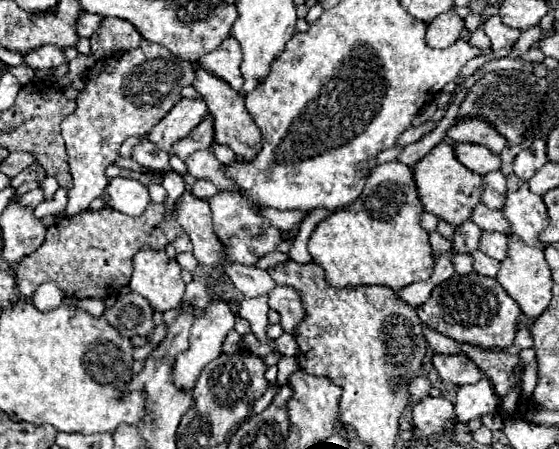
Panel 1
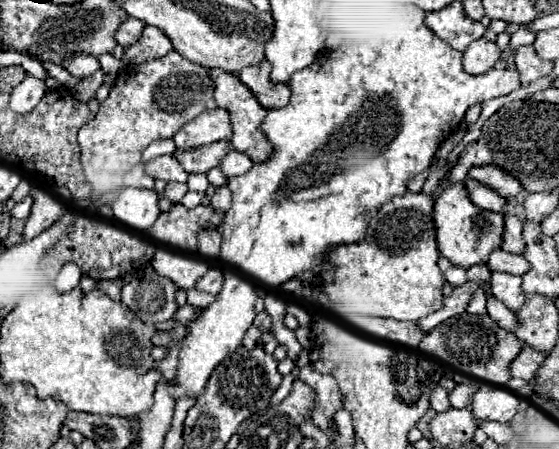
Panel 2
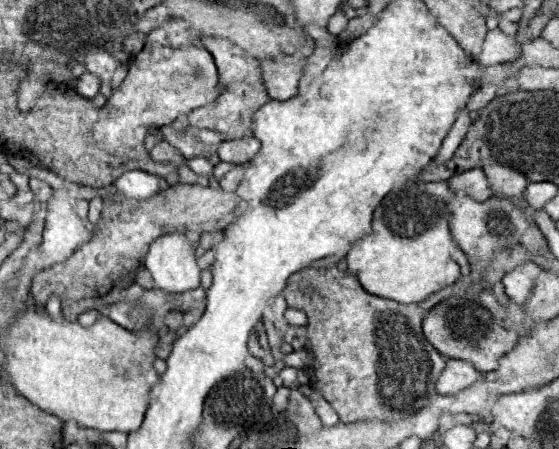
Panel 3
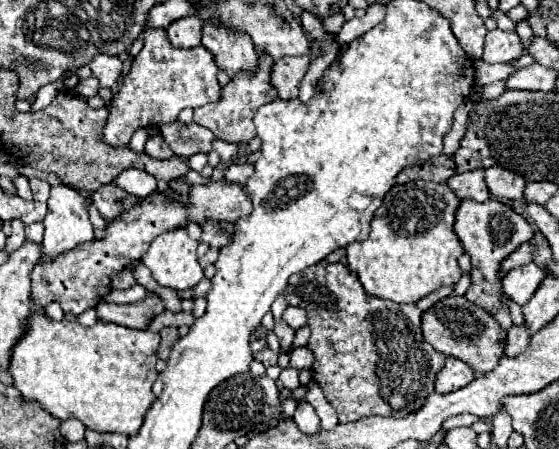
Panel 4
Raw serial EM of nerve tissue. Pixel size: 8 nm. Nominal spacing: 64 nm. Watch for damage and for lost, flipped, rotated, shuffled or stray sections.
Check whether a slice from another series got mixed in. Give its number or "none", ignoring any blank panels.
none

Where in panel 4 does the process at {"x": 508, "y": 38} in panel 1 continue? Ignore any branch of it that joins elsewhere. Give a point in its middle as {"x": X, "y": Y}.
{"x": 546, "y": 53}

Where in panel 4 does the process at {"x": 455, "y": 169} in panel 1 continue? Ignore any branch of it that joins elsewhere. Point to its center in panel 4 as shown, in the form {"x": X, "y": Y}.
{"x": 489, "y": 231}

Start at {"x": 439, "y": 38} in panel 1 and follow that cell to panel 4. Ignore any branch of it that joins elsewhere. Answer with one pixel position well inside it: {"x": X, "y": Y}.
{"x": 501, "y": 48}

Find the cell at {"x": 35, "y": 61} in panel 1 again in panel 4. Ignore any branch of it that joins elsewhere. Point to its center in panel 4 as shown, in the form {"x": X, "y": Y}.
{"x": 108, "y": 69}

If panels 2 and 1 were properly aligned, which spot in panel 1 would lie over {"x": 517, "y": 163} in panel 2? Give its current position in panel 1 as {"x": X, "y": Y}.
{"x": 498, "y": 125}

